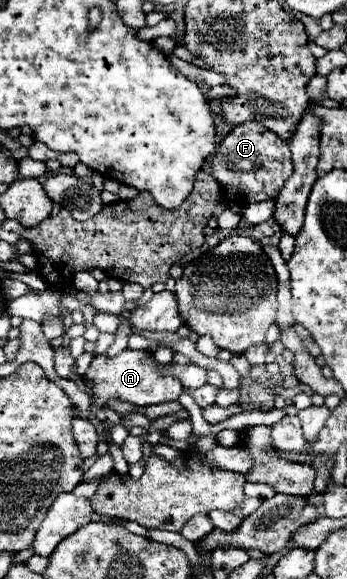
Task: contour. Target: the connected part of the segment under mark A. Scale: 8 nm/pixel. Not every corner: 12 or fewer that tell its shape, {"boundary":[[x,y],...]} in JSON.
{"boundary":[[151,351],[97,355],[91,409],[177,401],[181,381]]}

